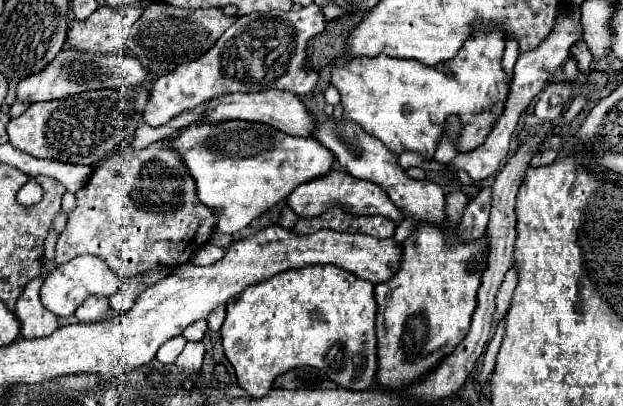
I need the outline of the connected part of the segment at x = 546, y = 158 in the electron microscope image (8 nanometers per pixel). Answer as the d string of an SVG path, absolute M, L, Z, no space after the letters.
M542 150L542 152L534 154L532 166L546 166L546 164L552 164L554 160L556 160L556 152L554 150Z

